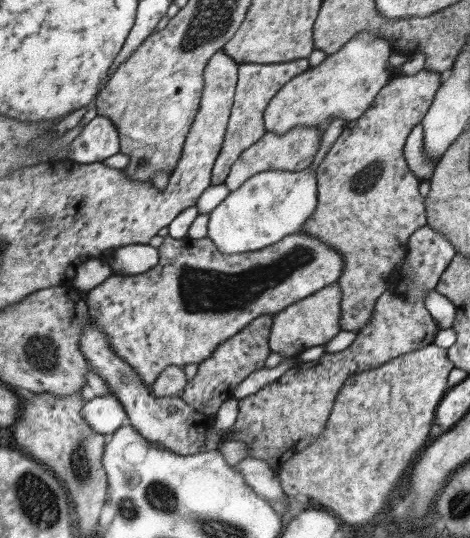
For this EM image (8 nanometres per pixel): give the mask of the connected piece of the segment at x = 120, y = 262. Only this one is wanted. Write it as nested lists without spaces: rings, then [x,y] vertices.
[[[135,243],[117,247],[109,252],[107,262],[114,275],[142,275],[159,262],[157,248],[149,244]]]

